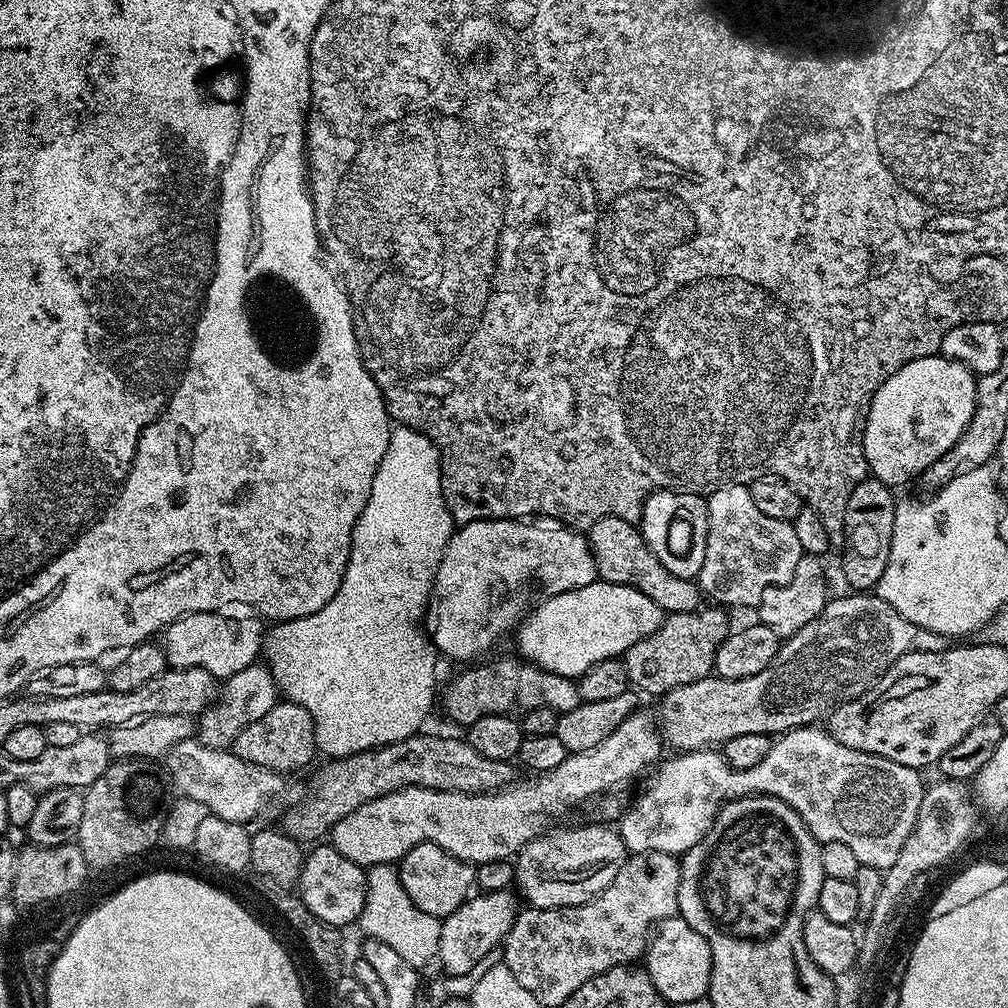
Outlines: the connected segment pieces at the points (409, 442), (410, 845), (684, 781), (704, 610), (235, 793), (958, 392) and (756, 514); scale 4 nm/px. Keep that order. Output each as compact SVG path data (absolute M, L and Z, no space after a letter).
M403 426L393 427L392 433L390 434L390 444L386 446L386 454L382 454L382 462L378 462L378 474L374 474L374 486L370 490L370 498L366 502L366 510L362 510L362 514L358 518L358 522L354 526L354 534L352 535L352 545L350 546L350 558L346 562L346 574L342 574L342 586L338 586L338 594L334 594L334 598L330 598L330 602L326 602L326 606L322 606L322 610L318 610L314 614L309 616L303 616L297 620L285 620L283 622L276 622L267 629L264 637L264 643L262 645L262 656L266 661L266 667L269 672L272 673L272 677L276 680L277 689L282 693L285 701L302 706L306 710L310 710L310 718L314 718L314 730L316 731L316 746L317 749L325 757L335 758L338 756L349 756L350 754L358 754L359 752L365 752L371 748L380 748L384 744L393 744L394 742L402 742L406 738L417 735L421 731L420 728L428 720L428 715L432 712L432 703L437 703L438 692L436 696L436 660L438 661L438 653L436 645L432 643L426 628L426 609L430 603L430 597L432 594L432 583L436 581L436 575L438 574L438 566L442 562L442 554L446 550L446 546L450 542L452 533L454 531L454 521L450 510L446 506L444 501L444 495L442 494L442 474L440 473L440 451L438 446L429 436L422 434L418 430L413 428L405 428Z
M637 710L626 718L626 722L622 722L622 726L618 726L618 730L614 730L614 734L610 734L610 738L604 739L598 746L585 752L571 753L566 762L562 762L562 766L558 766L553 772L528 778L532 780L525 784L509 784L498 792L443 792L433 788L403 788L382 798L374 798L346 814L346 818L333 826L330 843L338 850L338 854L346 854L350 862L358 862L365 870L378 864L395 865L419 844L442 846L442 850L473 866L507 860L515 857L521 848L525 848L535 836L541 835L549 827L548 816L560 816L571 804L580 804L583 800L595 801L616 790L619 784L634 779L643 768L651 769L661 759L660 748L662 749L662 737L657 717L653 713L651 716L648 712Z
M820 726L792 728L773 739L770 754L750 770L732 768L720 750L673 757L651 773L652 781L618 821L629 853L662 852L679 857L709 832L723 804L743 796L773 796L789 804L821 844L846 842L861 866L886 870L898 862L898 850L914 830L926 787L917 769L878 754L850 750Z
M701 606L695 612L667 613L656 633L642 638L642 642L634 642L634 646L624 652L624 669L633 689L662 698L678 686L686 686L713 675L715 655L730 633L730 626L727 616L729 613L723 607L708 607L712 608Z
M196 738L178 742L178 746L167 752L166 762L166 772L175 791L177 788L181 797L202 802L211 815L226 822L247 825L248 820L262 815L279 798L280 791L284 788L285 777L281 773L254 766L254 762L238 758L235 751L211 748L201 744Z
M939 354L914 358L890 374L872 399L864 427L868 471L889 486L915 481L967 428L976 409L976 373L965 364Z
M721 484L711 489L707 502L708 537L706 558L698 577L700 591L712 599L709 601L729 609L755 609L767 588L794 578L794 566L806 555L802 546L798 546L794 526L787 520L762 514L762 510L754 506L746 484Z

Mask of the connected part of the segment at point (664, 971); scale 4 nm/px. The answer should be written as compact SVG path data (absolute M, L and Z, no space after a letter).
M679 914L655 925L646 953L646 967L656 989L669 1005L682 1006L686 1002L703 1000L708 995L712 955L710 946L694 926L690 926Z

